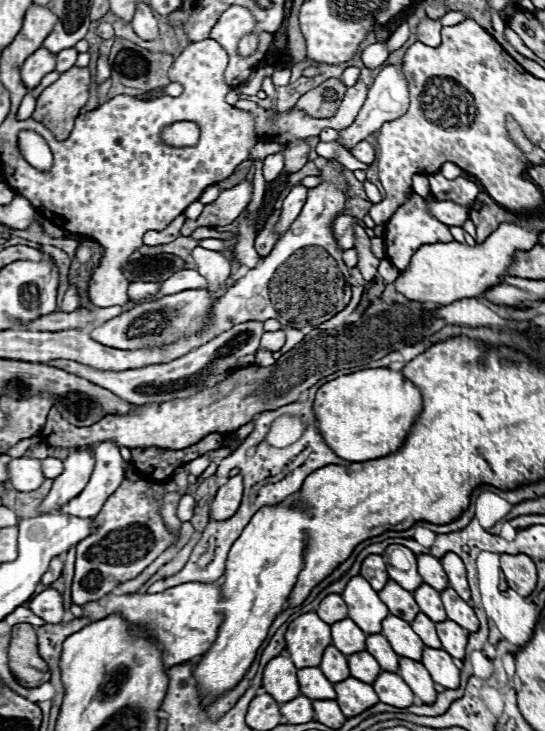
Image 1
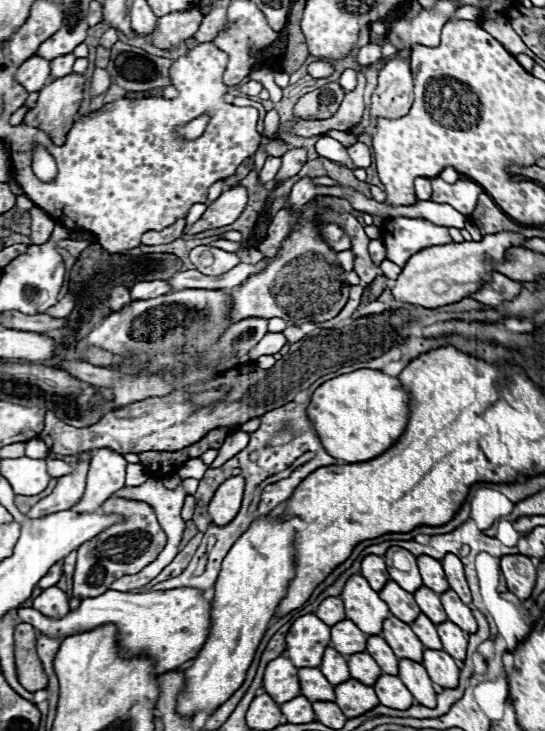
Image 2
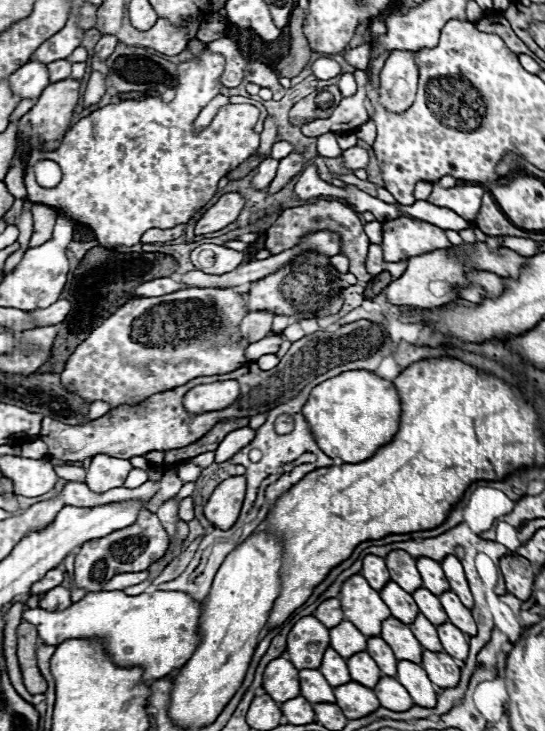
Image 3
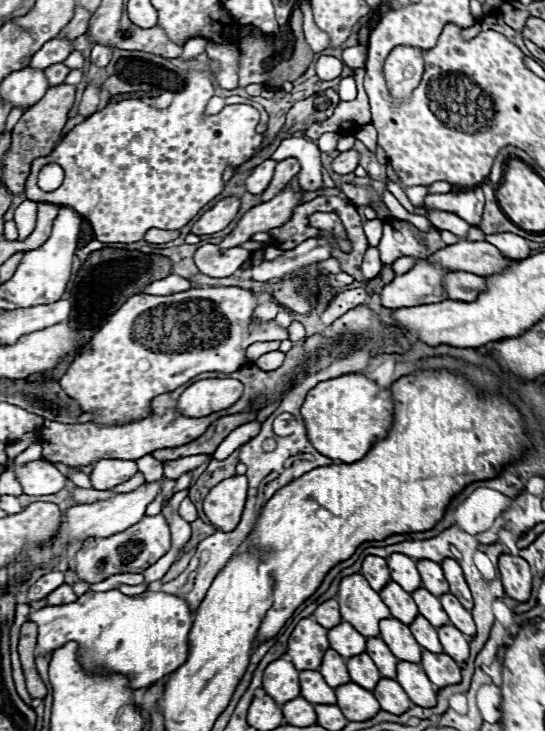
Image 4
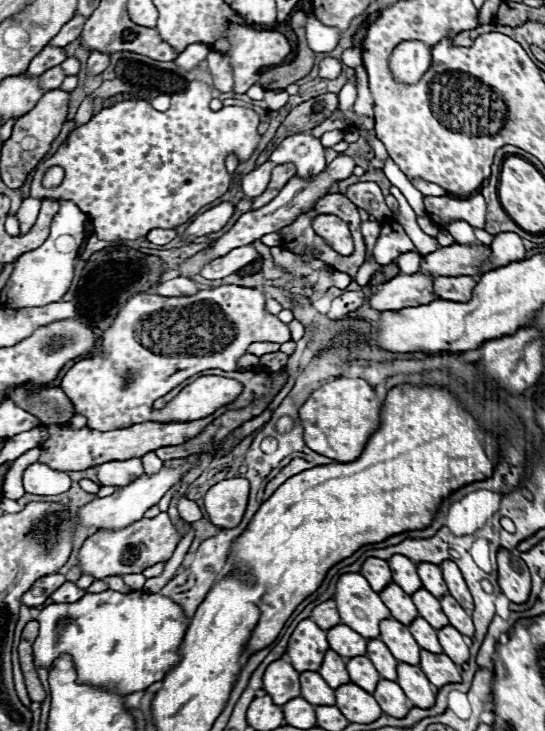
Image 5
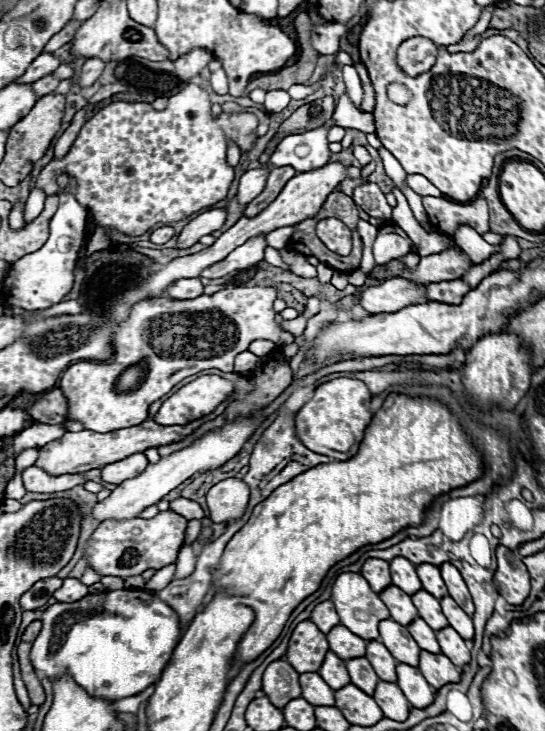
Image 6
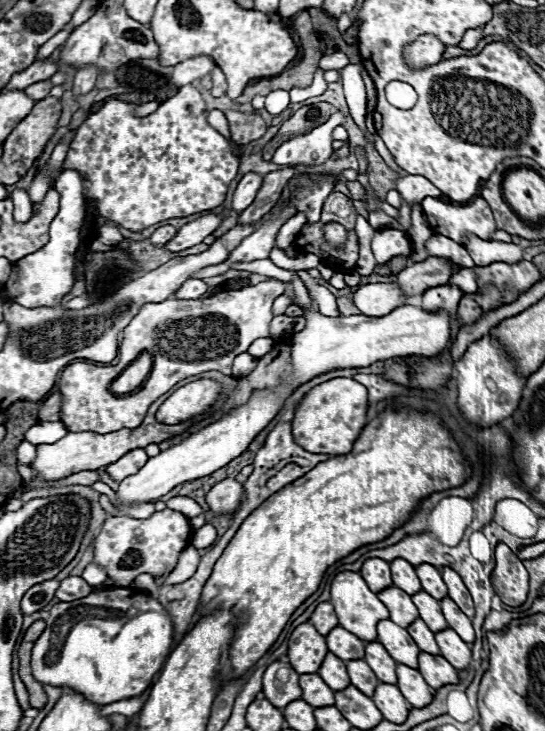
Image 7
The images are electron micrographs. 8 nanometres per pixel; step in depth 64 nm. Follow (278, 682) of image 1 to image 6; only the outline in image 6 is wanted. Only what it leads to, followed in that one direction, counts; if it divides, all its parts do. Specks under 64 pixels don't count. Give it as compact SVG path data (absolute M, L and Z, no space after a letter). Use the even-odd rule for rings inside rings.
M276 660L266 668L262 690L276 708L284 708L290 700L302 696L298 672L288 662L282 660Z

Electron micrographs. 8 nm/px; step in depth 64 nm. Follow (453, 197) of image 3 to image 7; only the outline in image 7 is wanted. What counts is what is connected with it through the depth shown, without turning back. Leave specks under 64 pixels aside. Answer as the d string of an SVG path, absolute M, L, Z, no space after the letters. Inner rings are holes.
M428 196L422 200L422 208L430 228L458 244L466 244L470 234L490 240L496 232L492 210L480 196L474 196L466 206L450 206Z

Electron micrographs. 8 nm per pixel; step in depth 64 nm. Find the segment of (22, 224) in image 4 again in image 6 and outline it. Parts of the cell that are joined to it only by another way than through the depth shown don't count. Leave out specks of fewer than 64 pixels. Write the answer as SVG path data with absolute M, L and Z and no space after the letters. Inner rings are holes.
M32 188L28 200L26 200L26 212L24 212L24 218L26 218L26 224L30 220L34 220L42 208L44 208L44 200L46 200L46 194L40 190L40 188Z

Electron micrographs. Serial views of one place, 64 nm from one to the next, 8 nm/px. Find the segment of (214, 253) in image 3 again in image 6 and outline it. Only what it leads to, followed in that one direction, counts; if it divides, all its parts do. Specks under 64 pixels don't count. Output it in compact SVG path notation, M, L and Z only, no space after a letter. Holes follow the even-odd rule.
M254 236L250 238L246 244L238 246L234 252L230 252L222 262L216 262L212 266L208 266L206 270L202 270L202 278L222 278L234 270L244 270L260 260L264 260L264 250L266 250L268 242L266 236Z

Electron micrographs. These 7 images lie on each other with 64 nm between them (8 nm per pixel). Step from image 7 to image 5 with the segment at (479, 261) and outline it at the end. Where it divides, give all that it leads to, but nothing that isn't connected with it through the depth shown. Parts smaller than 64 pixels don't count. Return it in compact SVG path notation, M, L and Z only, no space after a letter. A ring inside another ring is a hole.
M464 220L450 222L446 226L446 230L450 230L450 234L454 236L454 240L458 244L480 244L480 240L476 240L476 236L474 236L474 228Z

